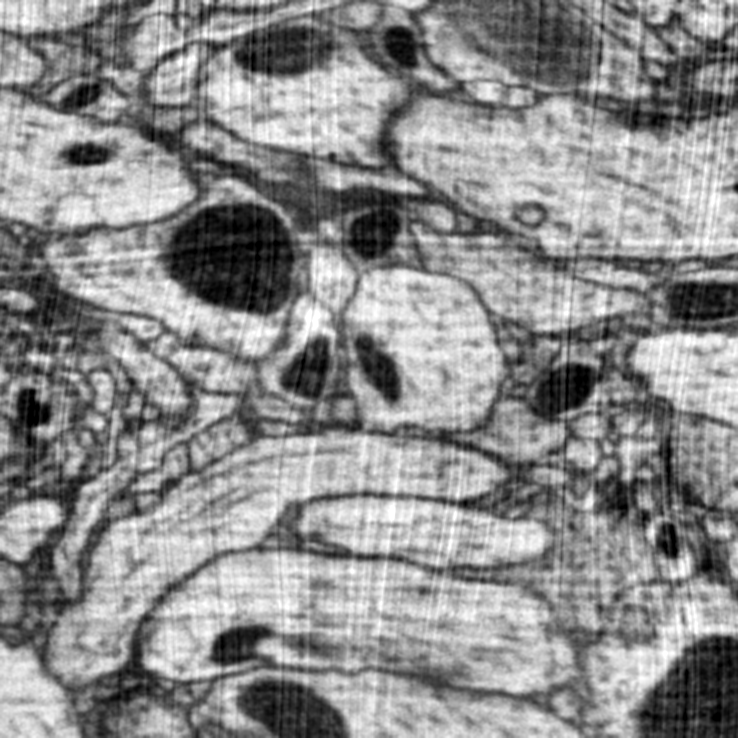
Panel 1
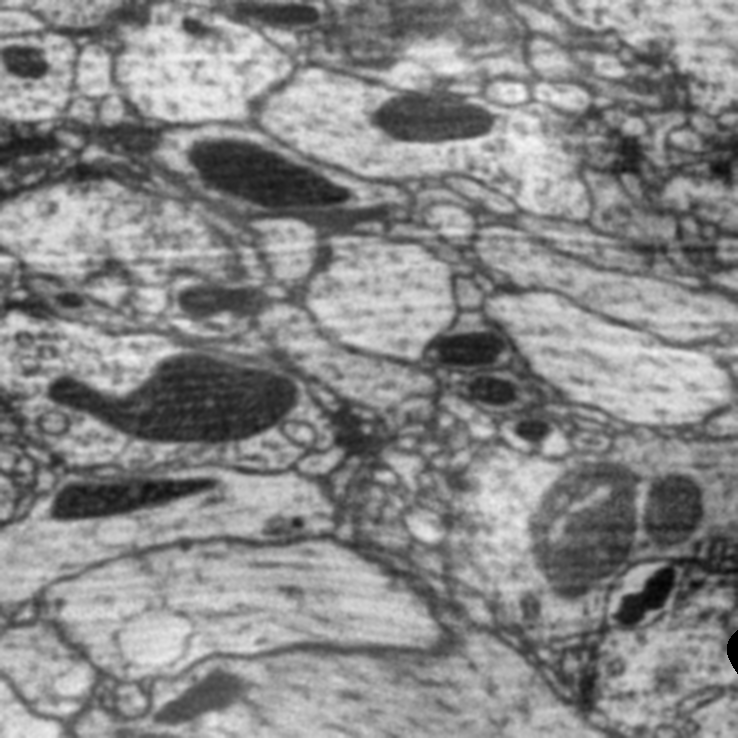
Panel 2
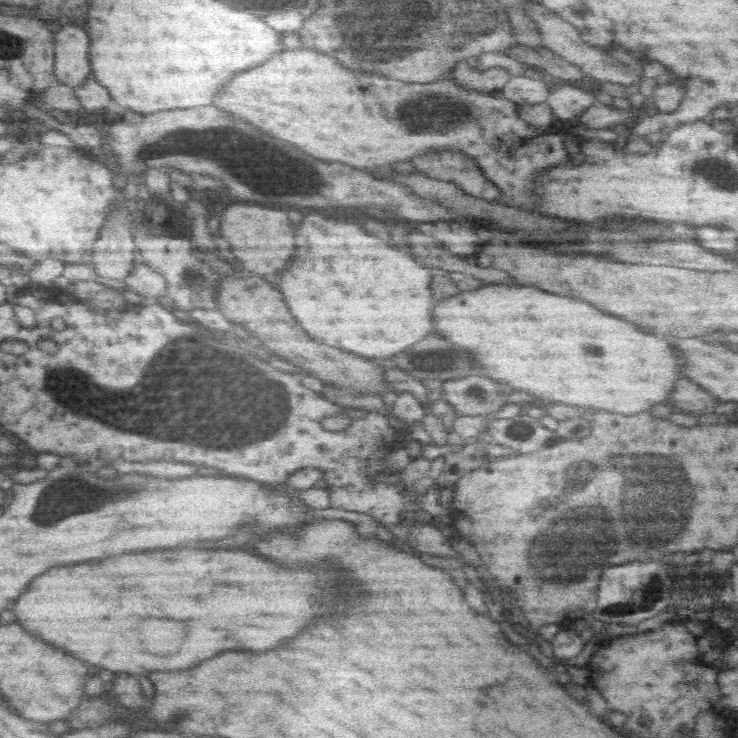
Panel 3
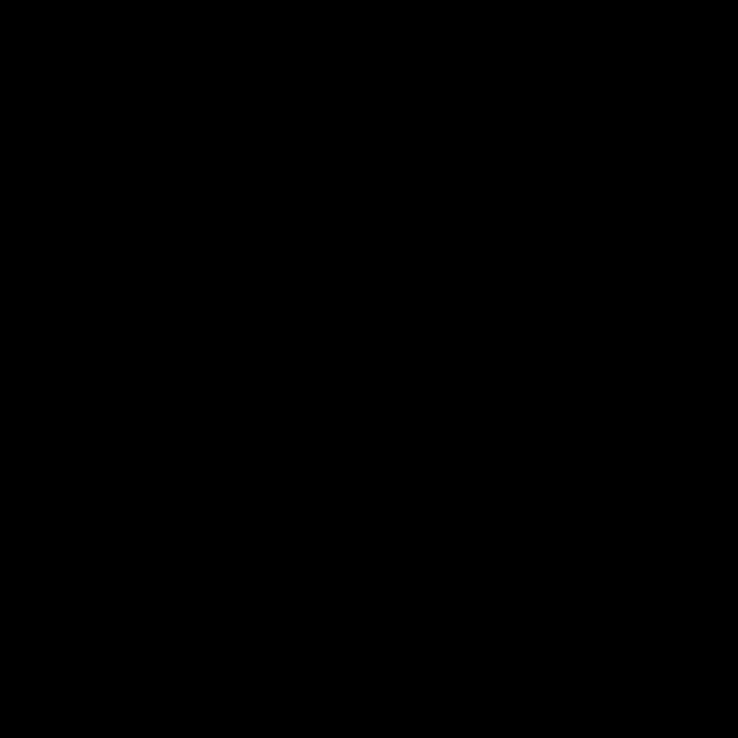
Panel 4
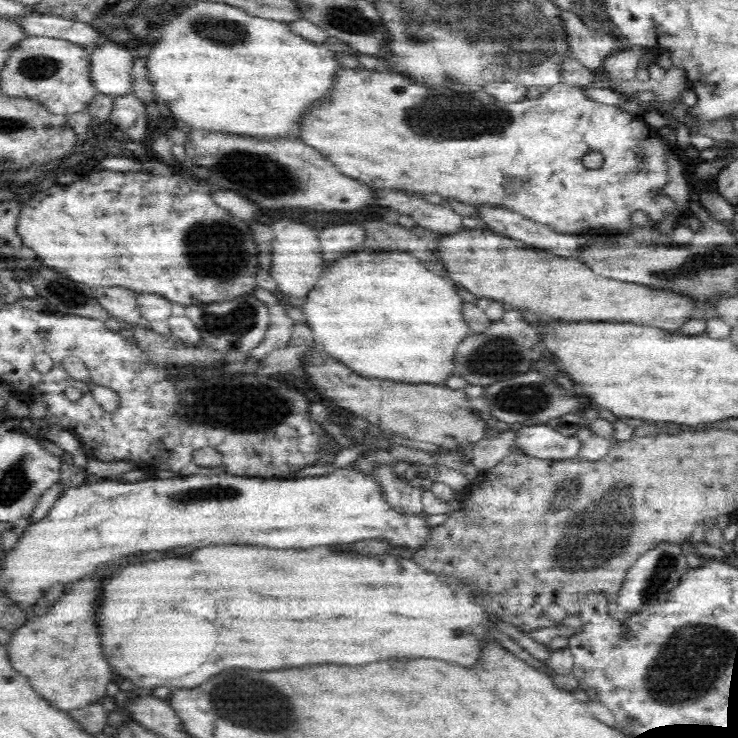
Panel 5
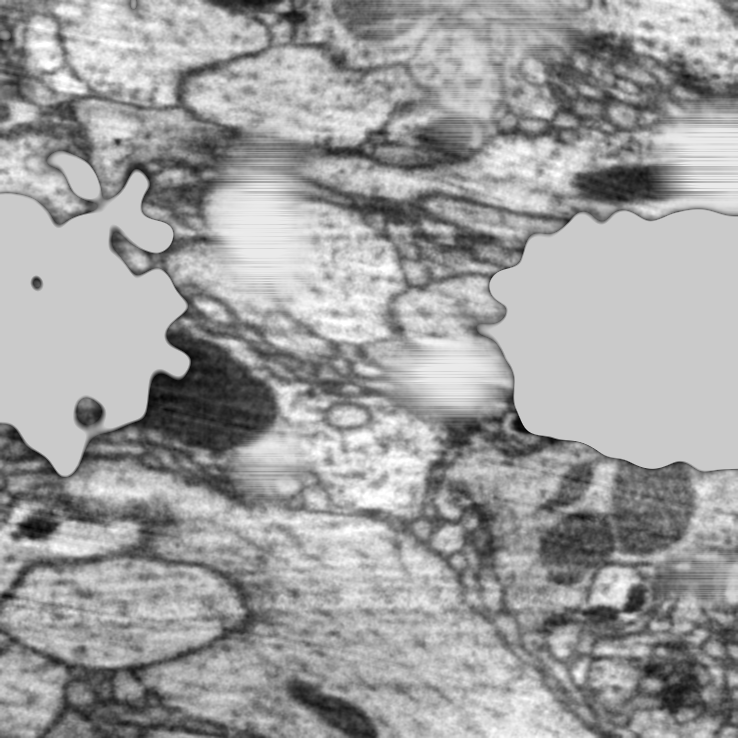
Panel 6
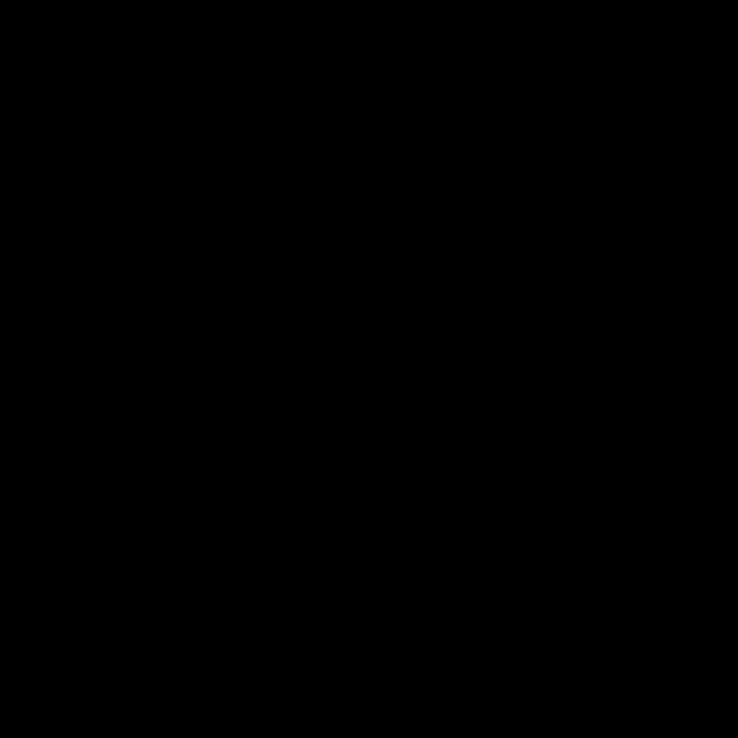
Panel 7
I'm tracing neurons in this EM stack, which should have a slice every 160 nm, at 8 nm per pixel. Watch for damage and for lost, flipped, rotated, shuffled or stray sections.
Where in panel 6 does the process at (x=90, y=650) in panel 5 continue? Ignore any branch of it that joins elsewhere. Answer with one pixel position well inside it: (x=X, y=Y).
(x=17, y=696)

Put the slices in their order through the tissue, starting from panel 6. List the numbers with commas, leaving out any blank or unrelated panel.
6, 3, 2, 5, 1

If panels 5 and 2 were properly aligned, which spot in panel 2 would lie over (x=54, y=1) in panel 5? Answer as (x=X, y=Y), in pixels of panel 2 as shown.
(x=57, y=8)

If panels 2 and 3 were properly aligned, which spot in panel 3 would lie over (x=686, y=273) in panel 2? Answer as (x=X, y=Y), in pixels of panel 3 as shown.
(x=693, y=265)

